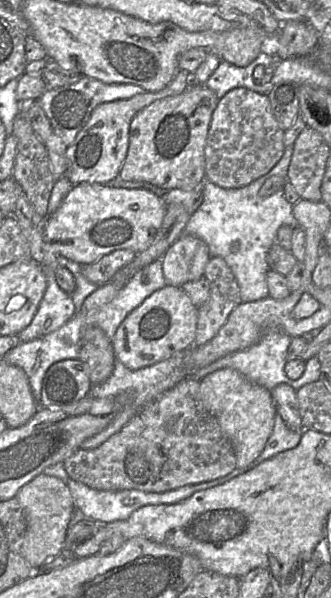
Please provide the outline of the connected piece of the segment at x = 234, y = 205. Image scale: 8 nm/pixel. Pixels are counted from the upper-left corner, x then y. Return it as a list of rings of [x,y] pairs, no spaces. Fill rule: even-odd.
[[[286,146],[276,165],[265,175],[240,188],[223,188],[208,179],[201,184],[203,199],[191,215],[183,233],[202,239],[211,256],[222,257],[232,270],[239,288],[242,302],[252,302],[269,296],[267,254],[277,242],[277,231],[282,225],[295,228],[298,225],[293,216],[293,205],[284,196],[284,188],[268,197],[260,196],[262,184],[272,176],[287,177],[293,153],[293,146]]]

